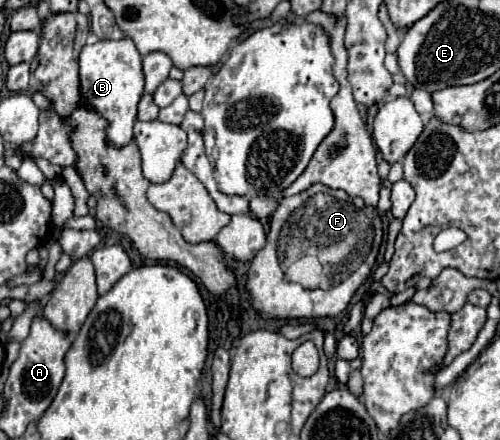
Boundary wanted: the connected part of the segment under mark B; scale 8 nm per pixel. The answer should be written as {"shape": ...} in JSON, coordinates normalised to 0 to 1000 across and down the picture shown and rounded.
{"shape":[[[258,84],[242,93],[194,93],[190,102],[170,102],[158,125],[158,180],[162,205],[162,239],[206,257],[214,270],[214,330],[218,334],[250,334],[266,316],[266,284],[274,270],[274,234],[286,216],[286,166],[282,166],[282,125]]]}

